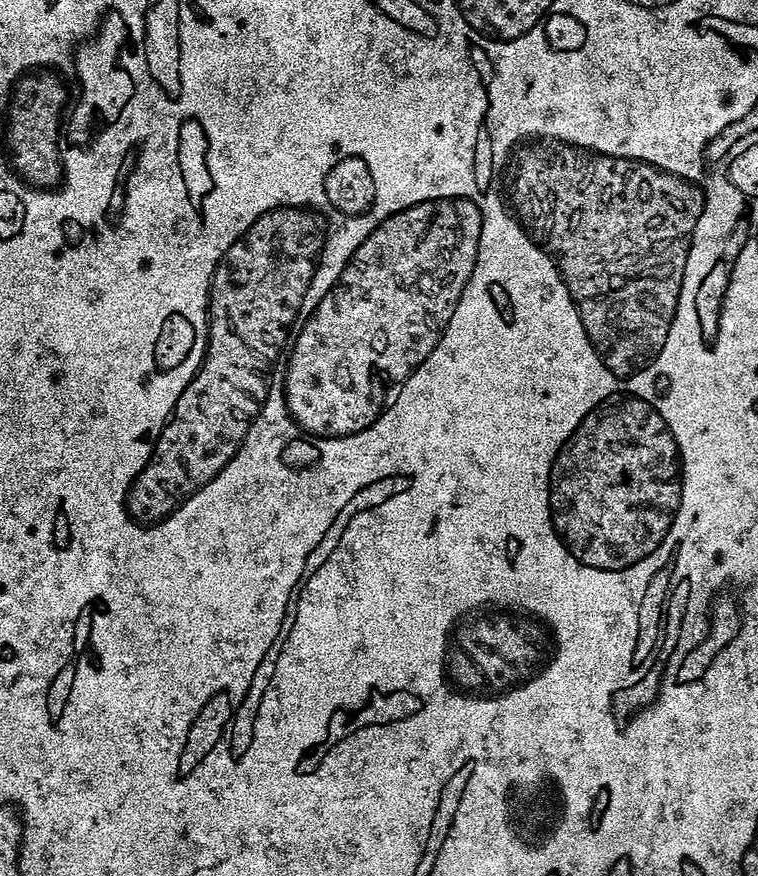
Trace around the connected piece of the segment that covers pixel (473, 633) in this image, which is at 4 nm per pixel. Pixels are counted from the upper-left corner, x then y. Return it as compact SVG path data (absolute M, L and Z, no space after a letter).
M484 618L468 622L473 624L465 623L451 641L448 661L451 683L468 694L504 694L523 685L529 678L535 677L546 660L545 629L535 623L511 624L508 621L511 619L508 618L480 619Z

